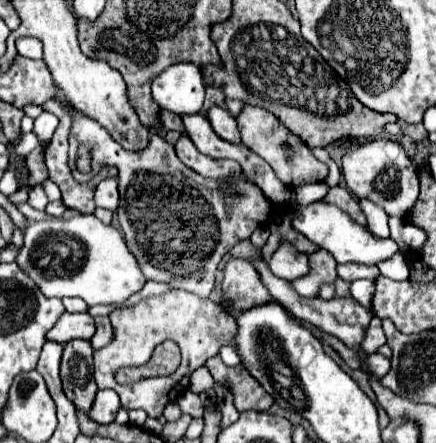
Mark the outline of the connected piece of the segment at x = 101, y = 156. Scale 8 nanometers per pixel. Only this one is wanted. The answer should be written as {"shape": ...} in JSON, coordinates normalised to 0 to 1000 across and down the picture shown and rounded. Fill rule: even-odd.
{"shape":[[[158,246],[158,260],[167,269],[156,341],[156,370],[163,377],[163,391],[177,404],[177,413],[197,413],[239,372],[264,372],[273,381],[273,436],[278,436],[278,458],[268,472],[273,508],[287,526],[291,558],[300,562],[300,571],[310,571],[310,585],[319,589],[328,621],[346,634],[383,639],[397,652],[420,652],[420,657],[433,657],[443,666],[456,666],[466,675],[479,675],[484,657],[493,652],[493,616],[498,616],[498,598],[511,585],[511,576],[525,571],[525,562],[534,553],[544,553],[548,544],[571,540],[589,512],[612,508],[626,485],[644,481],[644,467],[626,463],[603,440],[603,431],[585,418],[567,418],[562,409],[534,409],[534,418],[548,436],[548,445],[534,449],[521,436],[511,436],[502,427],[502,418],[493,418],[493,409],[466,409],[466,400],[456,400],[447,386],[429,381],[411,363],[411,354],[401,354],[401,336],[378,314],[369,314],[360,300],[346,305],[337,336],[291,341],[273,323],[264,323],[259,309],[222,273],[195,264],[181,251],[163,251],[163,246]],[[181,327],[200,327],[209,336],[209,350],[213,350],[211,384],[200,395],[177,391],[177,377],[172,377],[172,354],[177,354]]]}

